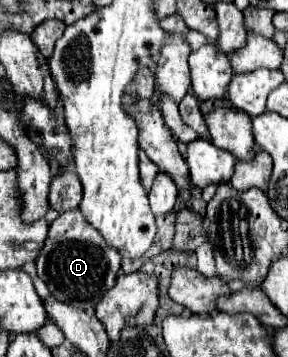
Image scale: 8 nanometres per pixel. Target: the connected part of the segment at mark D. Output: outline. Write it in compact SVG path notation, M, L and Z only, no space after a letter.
M76 210L64 212L52 220L44 248L36 258L36 270L38 278L48 286L56 300L88 310L94 308L98 300L116 284L120 260L120 252L106 244L104 236L100 236L100 232L86 222L80 210Z

